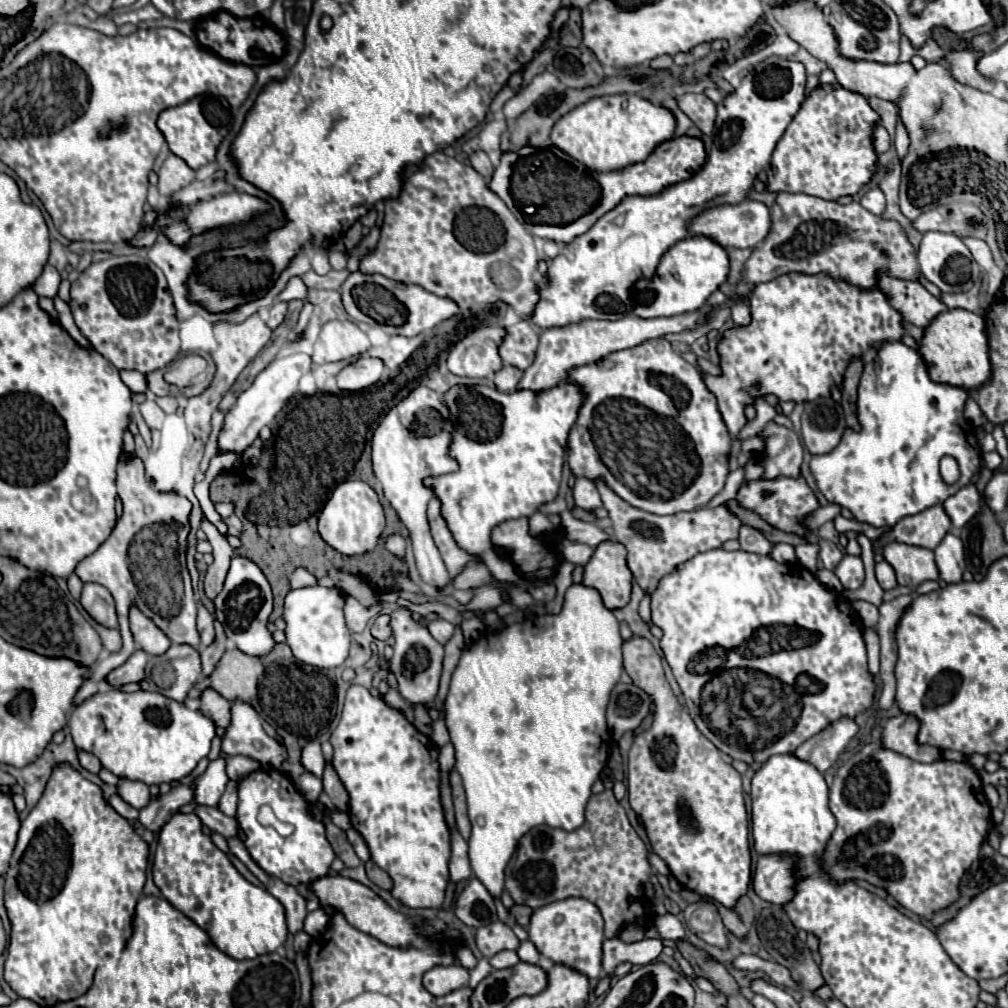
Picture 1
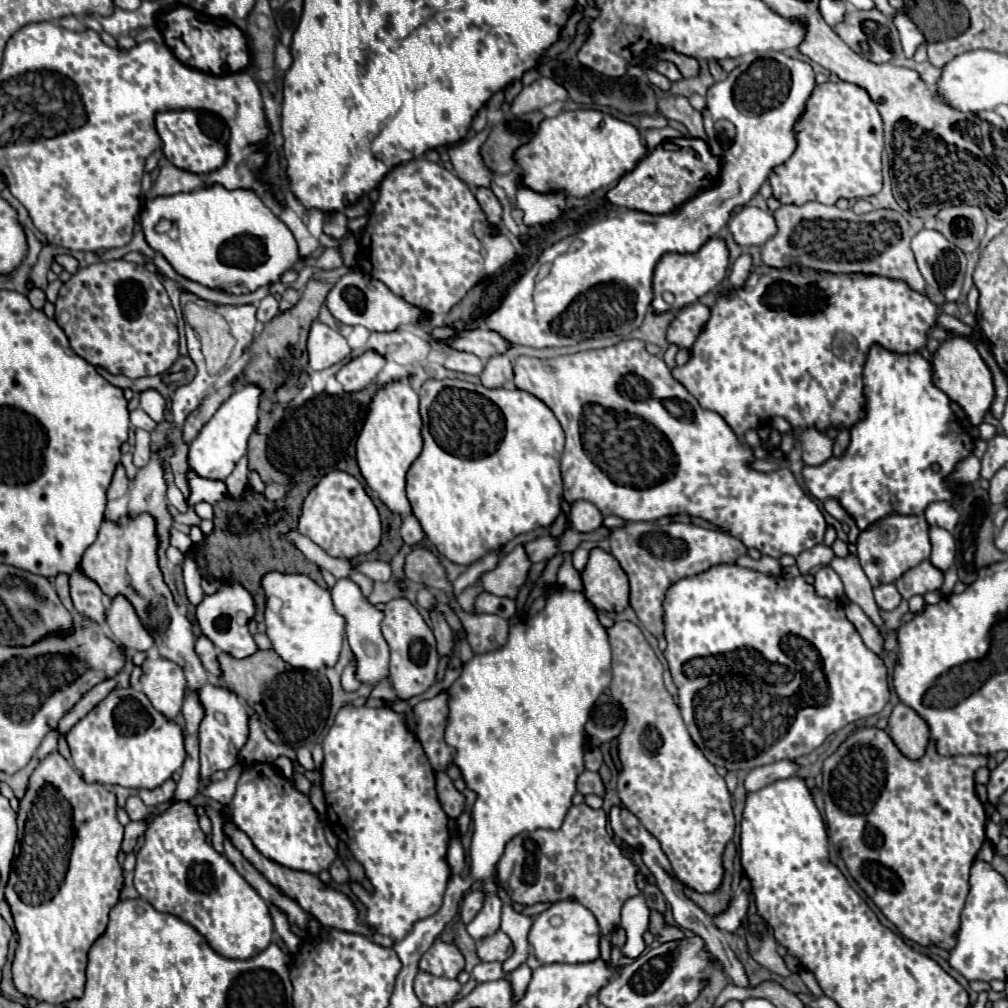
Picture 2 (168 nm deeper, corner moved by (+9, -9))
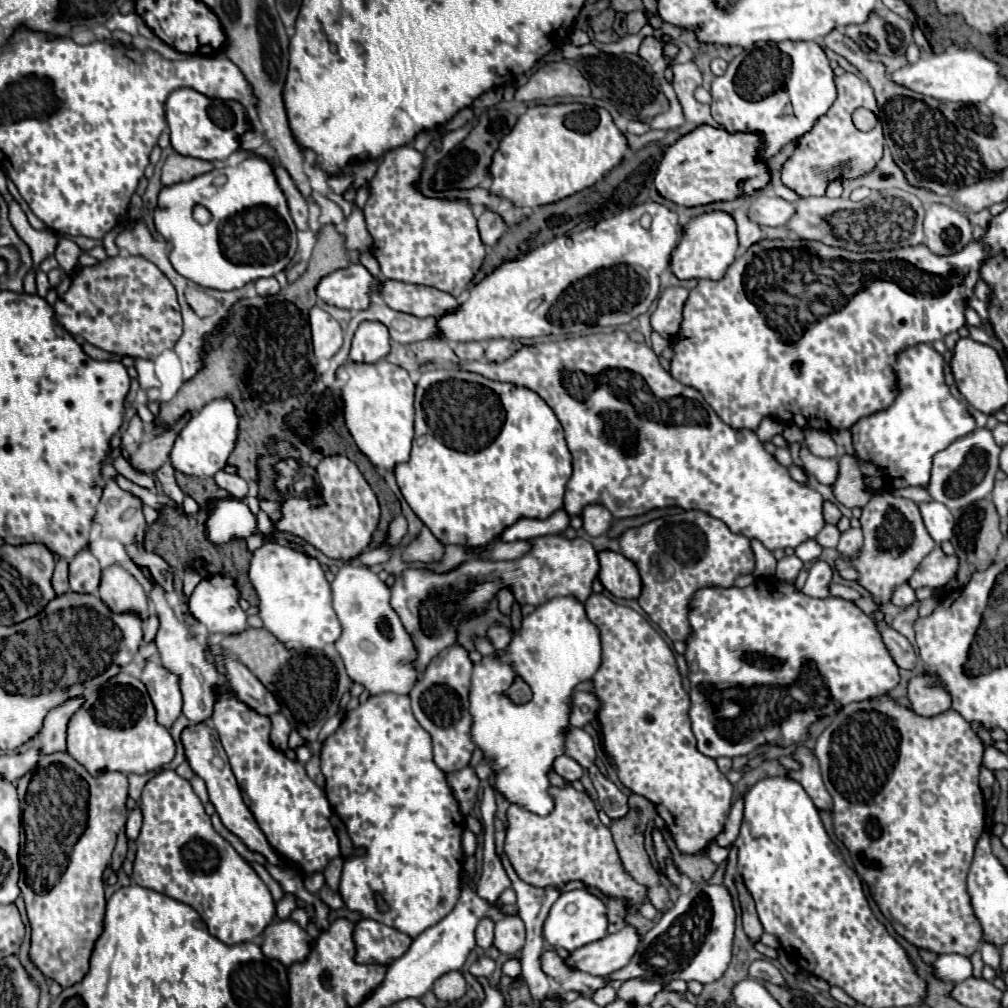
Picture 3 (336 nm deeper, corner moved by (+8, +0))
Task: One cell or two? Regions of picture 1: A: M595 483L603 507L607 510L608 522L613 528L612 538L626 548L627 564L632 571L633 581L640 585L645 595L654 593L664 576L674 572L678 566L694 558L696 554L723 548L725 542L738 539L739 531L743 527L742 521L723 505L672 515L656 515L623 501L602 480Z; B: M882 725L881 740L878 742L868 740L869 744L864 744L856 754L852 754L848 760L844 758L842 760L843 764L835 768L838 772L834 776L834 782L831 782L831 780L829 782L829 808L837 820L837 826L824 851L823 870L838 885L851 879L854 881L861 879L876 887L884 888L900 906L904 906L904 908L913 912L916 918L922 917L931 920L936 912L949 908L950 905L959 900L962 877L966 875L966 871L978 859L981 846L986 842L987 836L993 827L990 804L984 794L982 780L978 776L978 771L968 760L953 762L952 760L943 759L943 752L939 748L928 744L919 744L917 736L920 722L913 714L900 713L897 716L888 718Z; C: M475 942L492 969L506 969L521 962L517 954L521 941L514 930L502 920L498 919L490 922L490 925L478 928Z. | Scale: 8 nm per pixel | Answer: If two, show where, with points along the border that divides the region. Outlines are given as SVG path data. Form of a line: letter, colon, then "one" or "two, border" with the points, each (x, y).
A: one
B: two, border (880, 740), (886, 748), (893, 749), (916, 761), (928, 762), (942, 759)
C: two, border (516, 951), (513, 949), (502, 949), (486, 958)

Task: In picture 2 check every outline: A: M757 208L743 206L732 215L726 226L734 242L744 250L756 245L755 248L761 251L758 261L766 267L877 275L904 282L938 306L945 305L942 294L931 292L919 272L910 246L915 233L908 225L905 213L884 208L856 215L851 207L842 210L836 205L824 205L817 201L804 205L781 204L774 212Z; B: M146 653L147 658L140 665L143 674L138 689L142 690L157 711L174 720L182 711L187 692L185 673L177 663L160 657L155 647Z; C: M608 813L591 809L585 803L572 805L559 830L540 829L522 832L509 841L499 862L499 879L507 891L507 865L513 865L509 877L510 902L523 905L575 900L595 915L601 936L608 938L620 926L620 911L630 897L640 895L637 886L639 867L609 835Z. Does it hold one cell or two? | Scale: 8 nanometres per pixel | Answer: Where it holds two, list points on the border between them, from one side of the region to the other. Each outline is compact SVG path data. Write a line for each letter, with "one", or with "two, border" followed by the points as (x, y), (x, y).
A: two, border (772, 212), (776, 230), (757, 247)
B: one
C: one

